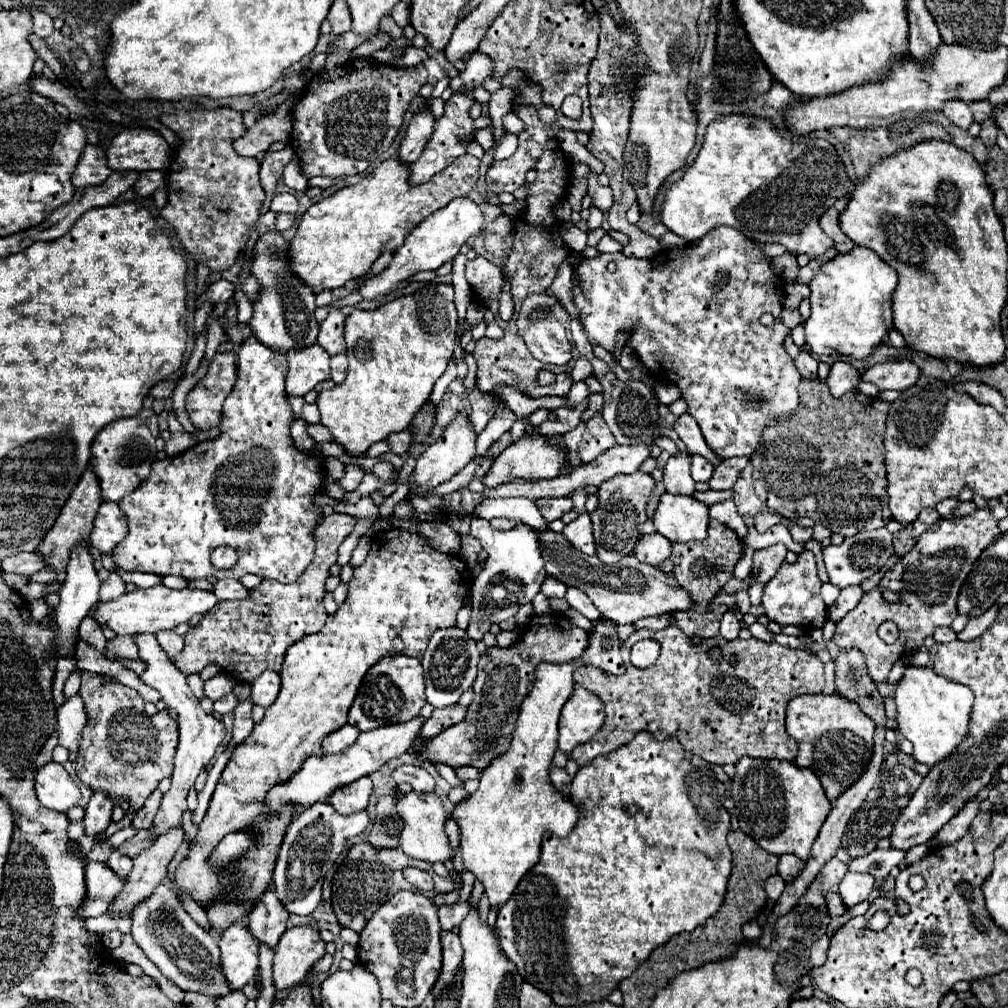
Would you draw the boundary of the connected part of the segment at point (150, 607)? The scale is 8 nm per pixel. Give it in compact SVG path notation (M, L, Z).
M156 585L150 589L134 589L132 593L124 593L112 601L100 601L94 613L94 621L102 627L108 625L116 635L138 635L138 633L156 633L162 629L174 629L180 623L188 623L194 615L208 613L218 603L218 597L200 589L168 589L164 585Z

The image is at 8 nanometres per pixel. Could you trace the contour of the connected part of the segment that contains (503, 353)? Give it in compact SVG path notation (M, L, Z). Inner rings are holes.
M510 329L510 331L504 331L504 337L494 341L494 339L486 339L482 337L478 343L476 343L476 349L474 349L474 359L478 363L478 379L476 379L476 387L482 391L482 393L494 393L494 389L498 385L510 385L510 387L518 387L526 397L544 397L544 395L566 395L572 387L572 377L570 377L570 371L574 367L574 361L578 359L576 357L576 351L574 351L574 357L568 365L564 367L556 367L556 365L544 365L540 363L538 359L532 357L532 353L526 349L526 343L522 341L522 337L518 335L518 331ZM542 369L548 369L556 375L556 381L554 385L540 385L538 383L538 373Z

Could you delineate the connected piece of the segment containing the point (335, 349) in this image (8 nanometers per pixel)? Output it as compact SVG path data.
M330 309L328 317L320 323L320 335L318 335L318 345L330 355L346 353L346 343L344 343L344 311L342 309Z

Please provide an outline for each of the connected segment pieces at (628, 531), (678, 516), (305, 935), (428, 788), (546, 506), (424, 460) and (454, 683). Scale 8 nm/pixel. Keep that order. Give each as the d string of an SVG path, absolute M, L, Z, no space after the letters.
M644 473L618 475L600 485L600 491L598 491L600 503L594 509L594 513L590 513L590 517L594 525L596 553L604 563L608 565L616 563L634 551L634 545L640 539L640 529L646 521L646 503L652 489L654 489L654 479Z
M664 493L654 513L654 527L672 543L702 541L708 531L708 507L690 495Z
M296 925L292 929L288 929L282 939L276 945L276 953L274 953L274 987L276 989L290 989L294 985L298 985L306 973L312 969L314 961L318 961L322 955L326 953L326 943L320 939L318 929L310 927L310 925Z
M400 765L392 773L392 777L396 783L410 783L414 787L414 791L418 791L418 793L434 793L434 789L436 789L434 777L426 769L416 767L416 765Z
M558 497L558 499L536 501L536 507L540 509L542 517L550 523L554 519L560 519L564 513L568 513L572 509L572 499L570 497Z
M460 413L460 415L456 417L456 421L452 421L452 423L446 427L442 439L438 439L434 445L428 445L426 451L418 457L416 469L414 469L414 473L408 477L408 489L410 489L410 493L414 493L414 495L428 493L428 491L432 491L434 487L438 487L440 483L444 483L444 481L448 481L450 477L454 477L460 469L464 469L464 467L472 461L472 457L474 457L474 449L476 449L476 447L474 447L474 441L476 441L476 433L474 433L474 429L470 427L470 419L468 419L466 413Z
M458 627L450 629L438 629L426 647L426 653L422 657L424 667L424 679L426 679L426 697L434 707L450 707L456 705L462 693L472 687L476 679L476 667L478 667L480 653L476 649L476 643L470 641L466 631Z

